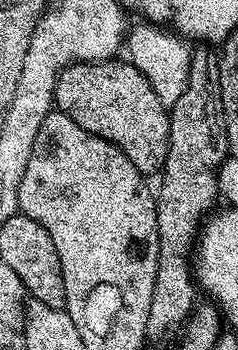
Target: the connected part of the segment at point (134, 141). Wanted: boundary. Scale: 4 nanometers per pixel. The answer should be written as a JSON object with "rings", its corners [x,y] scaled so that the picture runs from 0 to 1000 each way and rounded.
{"rings":[[[542,174],[311,180],[273,191],[235,231],[227,289],[336,369],[500,420],[601,500],[676,491],[714,411],[706,309],[639,266],[622,220]]]}

